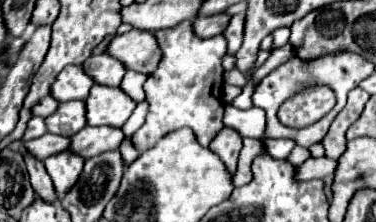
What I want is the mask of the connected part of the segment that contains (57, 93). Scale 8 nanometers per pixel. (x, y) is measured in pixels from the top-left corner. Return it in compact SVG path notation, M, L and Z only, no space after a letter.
M67 66L53 84L53 98L59 102L69 100L87 100L93 86L93 78L85 74L83 66Z

